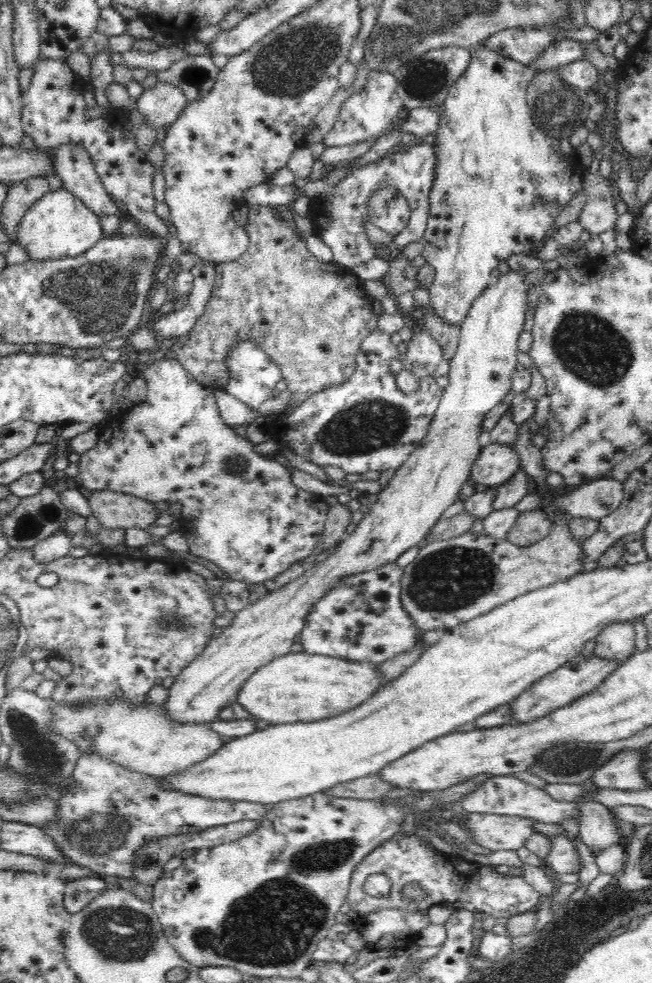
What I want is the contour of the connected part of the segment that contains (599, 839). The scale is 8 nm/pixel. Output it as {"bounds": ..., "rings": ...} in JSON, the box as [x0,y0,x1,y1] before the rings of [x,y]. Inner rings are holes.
{"bounds":[574,801,621,855],"rings":[[[596,801],[574,802],[580,809],[579,838],[594,855],[612,844],[621,843],[616,819],[609,808]]]}

